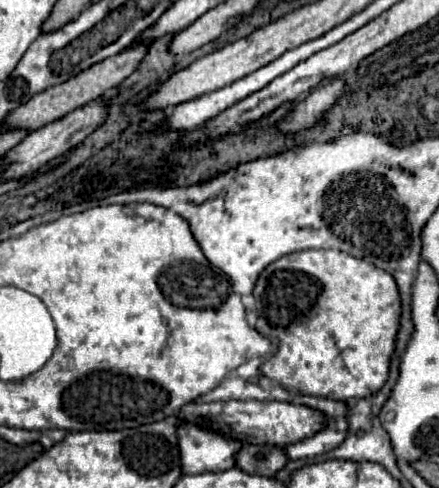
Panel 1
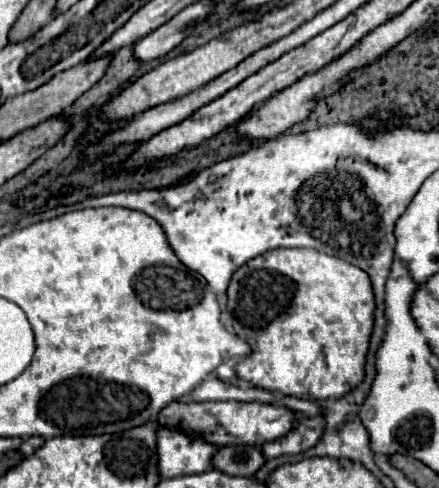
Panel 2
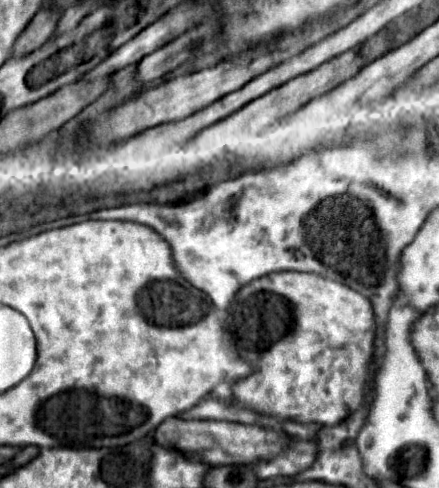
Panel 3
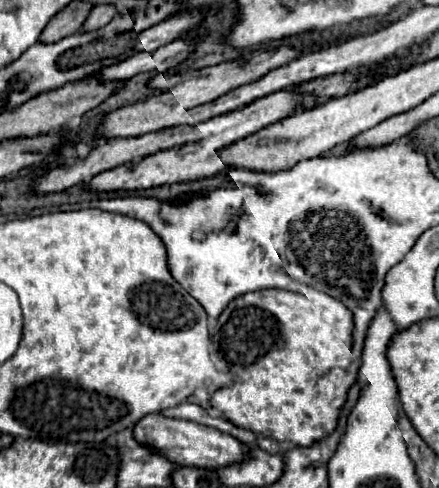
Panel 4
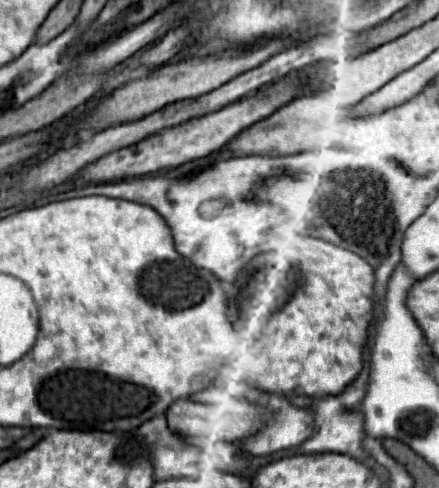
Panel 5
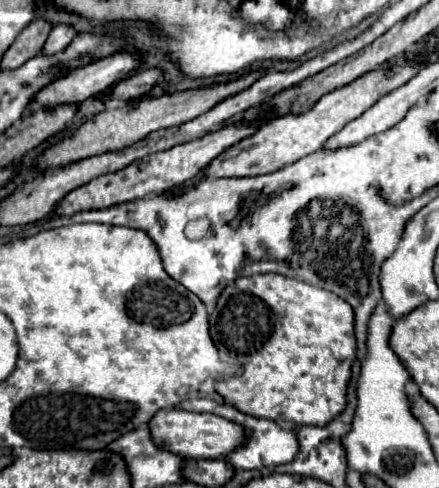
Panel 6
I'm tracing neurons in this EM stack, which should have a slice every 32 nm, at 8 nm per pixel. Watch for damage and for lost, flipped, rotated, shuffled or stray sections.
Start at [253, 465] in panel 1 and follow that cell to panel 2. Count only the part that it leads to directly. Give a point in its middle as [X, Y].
[244, 461]

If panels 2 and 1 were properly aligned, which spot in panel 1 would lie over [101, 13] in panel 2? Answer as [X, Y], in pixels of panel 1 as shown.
[131, 10]

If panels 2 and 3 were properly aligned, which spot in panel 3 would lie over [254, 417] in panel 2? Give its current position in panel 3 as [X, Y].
[252, 437]

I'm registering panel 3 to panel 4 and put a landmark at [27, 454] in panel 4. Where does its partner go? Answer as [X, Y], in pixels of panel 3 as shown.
[52, 463]

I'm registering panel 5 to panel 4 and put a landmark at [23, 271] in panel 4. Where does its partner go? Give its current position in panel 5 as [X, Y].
[35, 262]

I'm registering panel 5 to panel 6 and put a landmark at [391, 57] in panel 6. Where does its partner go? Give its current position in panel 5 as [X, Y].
[409, 32]

